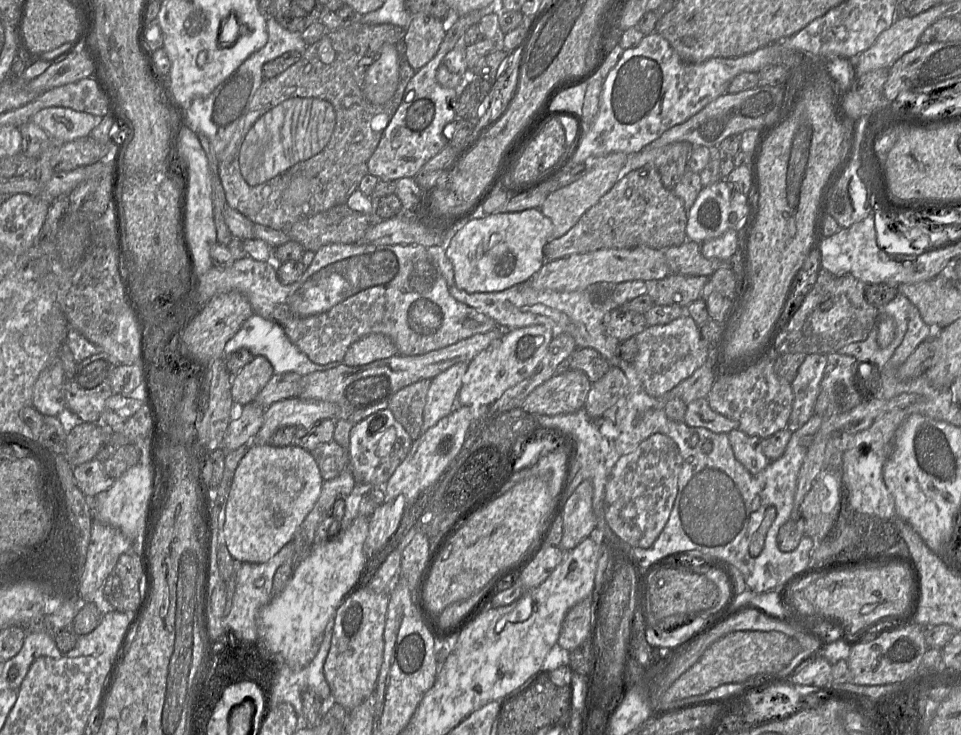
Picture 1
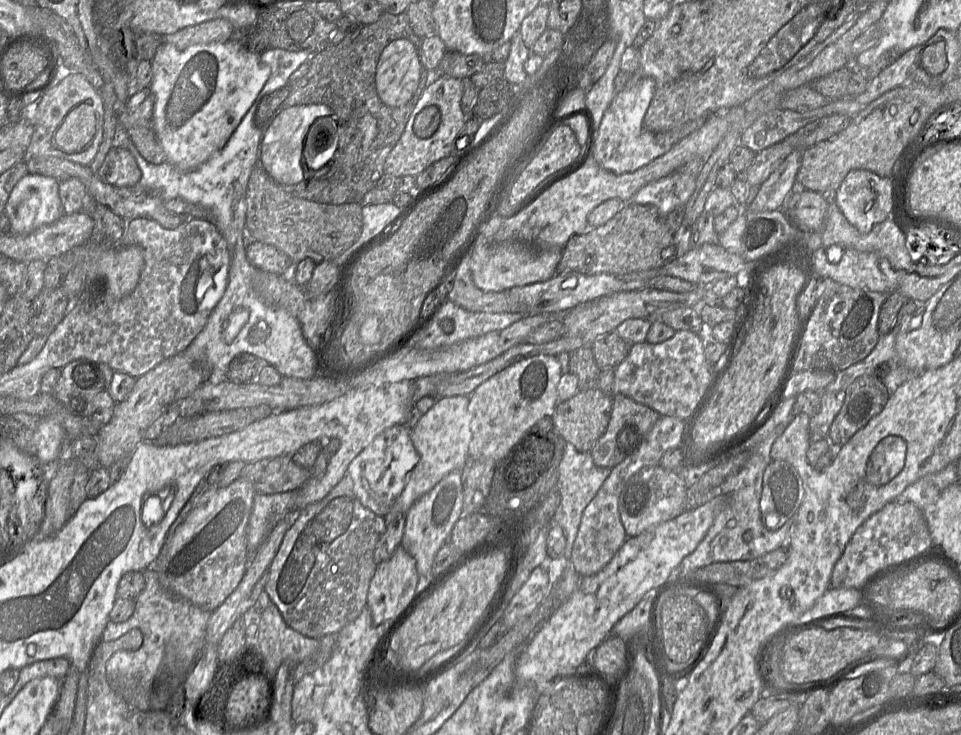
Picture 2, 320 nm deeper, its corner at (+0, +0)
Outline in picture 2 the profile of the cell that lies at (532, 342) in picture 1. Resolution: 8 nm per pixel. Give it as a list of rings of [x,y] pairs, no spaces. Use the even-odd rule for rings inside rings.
[[[537,355],[520,360],[480,384],[469,395],[471,442],[469,457],[498,462],[544,417],[552,417],[559,403],[557,386],[562,376],[556,356]]]

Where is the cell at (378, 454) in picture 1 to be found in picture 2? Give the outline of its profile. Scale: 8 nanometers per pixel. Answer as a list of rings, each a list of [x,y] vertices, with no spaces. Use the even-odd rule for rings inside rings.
[[[394,425],[363,449],[349,464],[346,474],[352,479],[354,493],[360,503],[384,517],[404,488],[408,475],[419,462],[419,455],[411,441],[406,425]]]

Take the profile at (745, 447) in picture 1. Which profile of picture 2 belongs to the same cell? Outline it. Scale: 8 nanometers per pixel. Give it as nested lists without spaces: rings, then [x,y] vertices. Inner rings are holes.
[[[772,460],[763,473],[760,496],[761,521],[767,530],[775,531],[793,518],[802,502],[803,484],[797,470],[783,460]]]

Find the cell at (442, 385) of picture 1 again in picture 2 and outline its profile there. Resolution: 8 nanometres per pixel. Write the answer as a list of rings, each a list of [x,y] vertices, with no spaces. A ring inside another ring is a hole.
[[[468,396],[436,398],[430,410],[410,429],[411,441],[419,455],[419,462],[410,472],[404,488],[389,512],[406,514],[412,505],[453,470],[462,470],[469,458],[471,430],[469,427]]]

